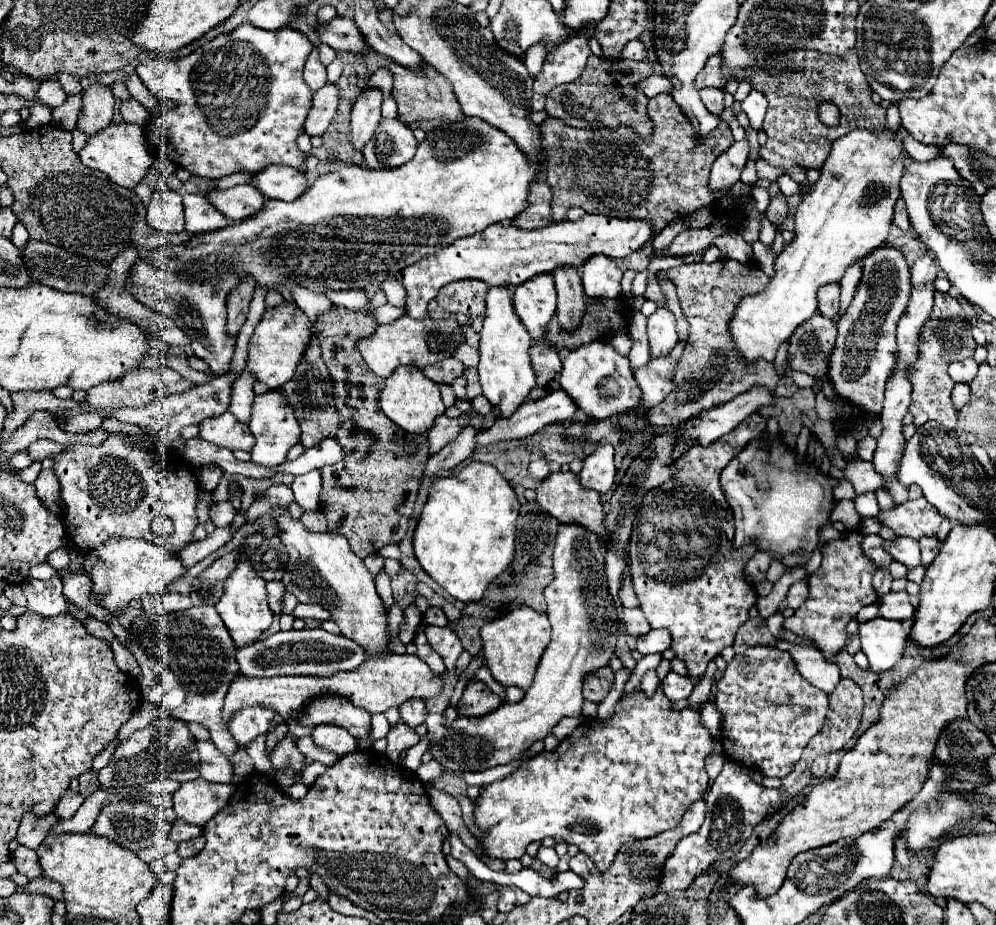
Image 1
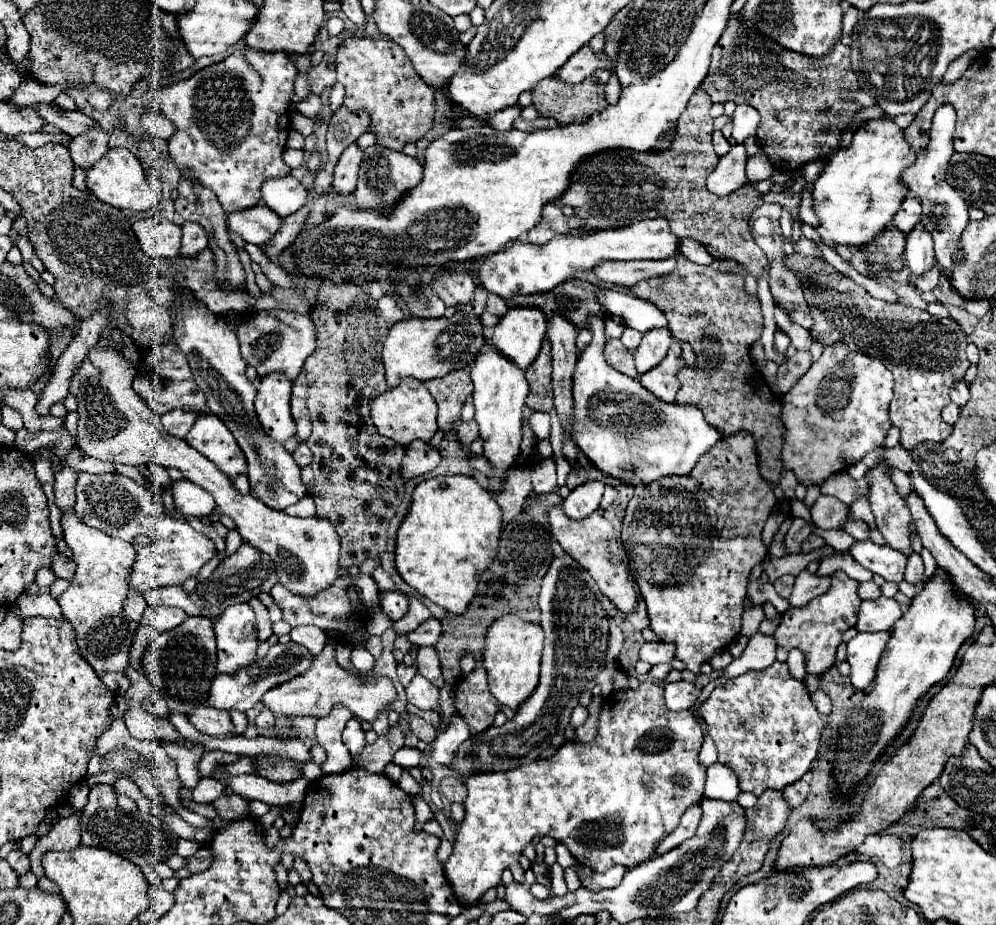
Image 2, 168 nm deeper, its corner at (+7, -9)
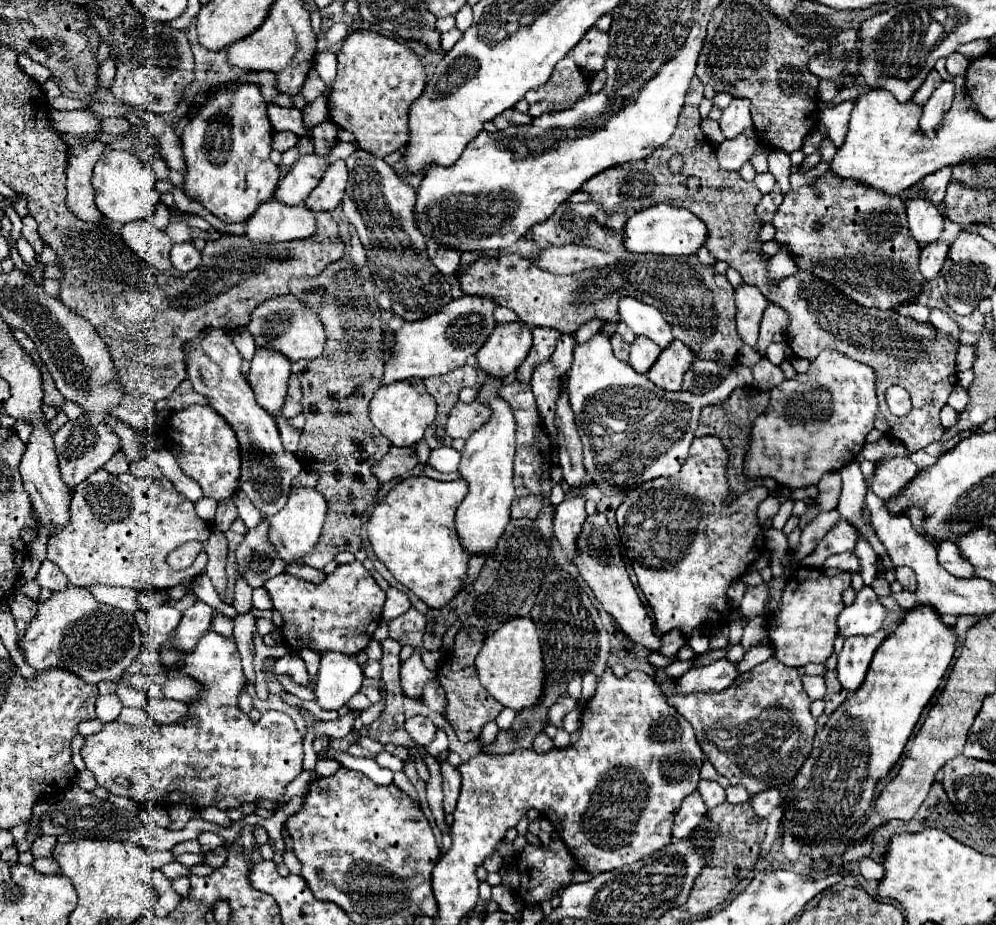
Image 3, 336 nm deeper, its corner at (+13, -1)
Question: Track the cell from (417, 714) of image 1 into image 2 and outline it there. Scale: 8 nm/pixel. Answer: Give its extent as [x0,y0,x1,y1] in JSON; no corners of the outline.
[411,715,437,743]

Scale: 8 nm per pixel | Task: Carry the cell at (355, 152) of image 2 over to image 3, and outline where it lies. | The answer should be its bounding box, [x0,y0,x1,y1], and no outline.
[305,161,347,211]

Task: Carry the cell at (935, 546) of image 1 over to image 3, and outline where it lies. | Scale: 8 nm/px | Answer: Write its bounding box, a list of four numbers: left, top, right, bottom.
[895,567,917,591]

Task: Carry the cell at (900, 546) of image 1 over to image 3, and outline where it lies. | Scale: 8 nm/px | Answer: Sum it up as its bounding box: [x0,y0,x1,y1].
[803,519,859,569]

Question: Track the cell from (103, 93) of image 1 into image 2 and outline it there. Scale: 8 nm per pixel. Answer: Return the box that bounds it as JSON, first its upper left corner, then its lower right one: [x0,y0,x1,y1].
[69,127,109,171]

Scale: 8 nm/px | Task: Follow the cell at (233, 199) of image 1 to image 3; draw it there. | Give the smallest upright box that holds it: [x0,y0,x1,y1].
[245,201,315,243]

